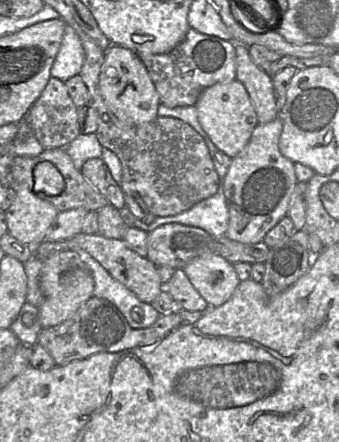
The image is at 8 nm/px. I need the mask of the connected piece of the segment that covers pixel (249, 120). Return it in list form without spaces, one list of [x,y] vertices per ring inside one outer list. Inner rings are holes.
[[[234,79],[216,83],[206,88],[194,105],[201,127],[217,149],[231,159],[235,158],[248,144],[258,124],[257,115],[244,85]]]

